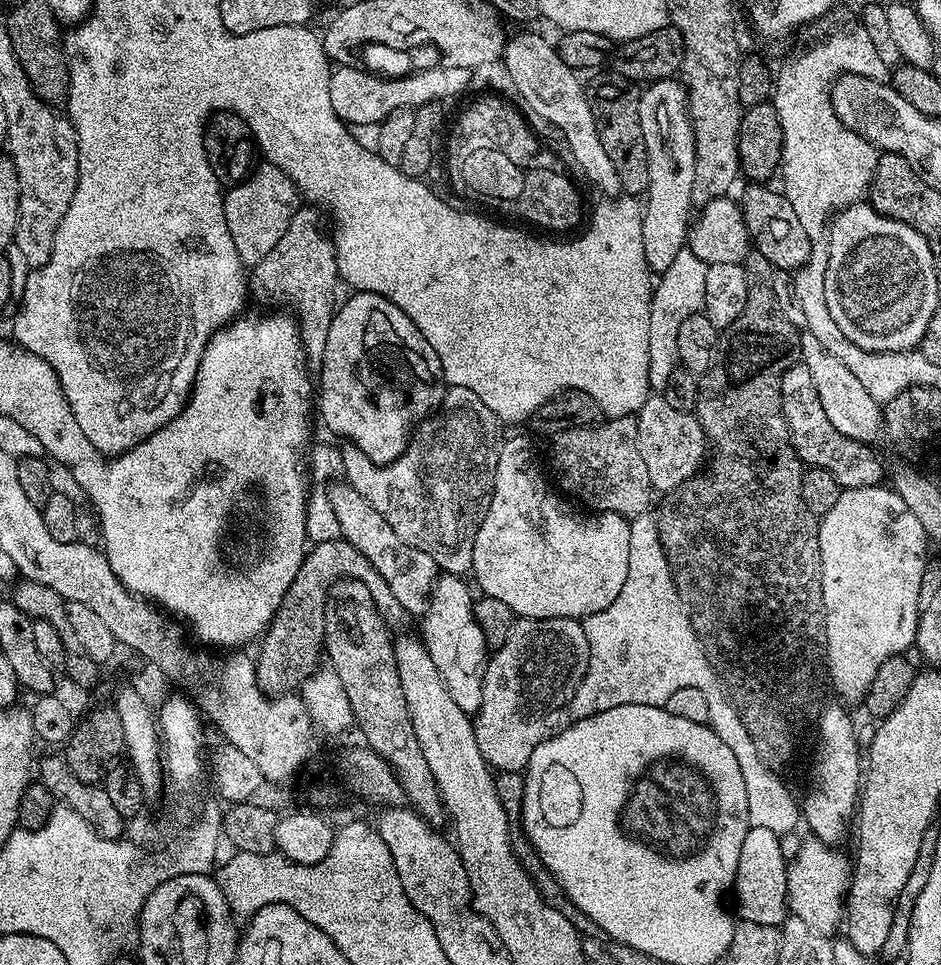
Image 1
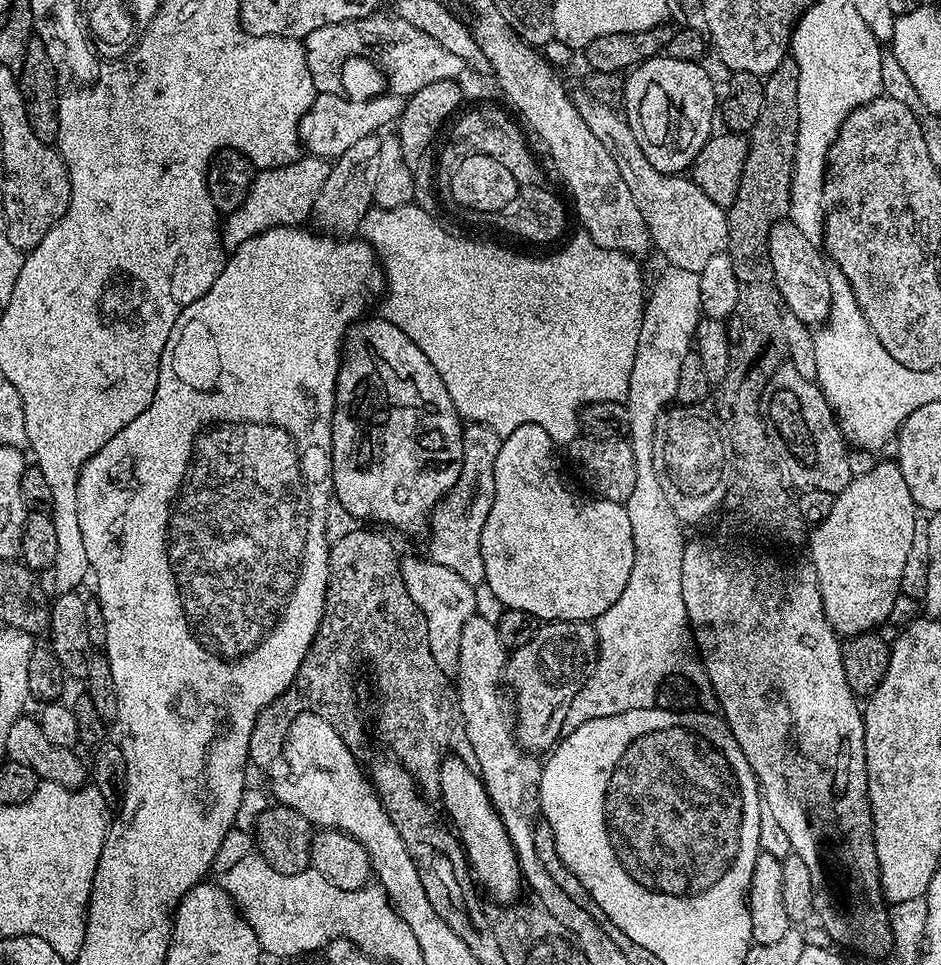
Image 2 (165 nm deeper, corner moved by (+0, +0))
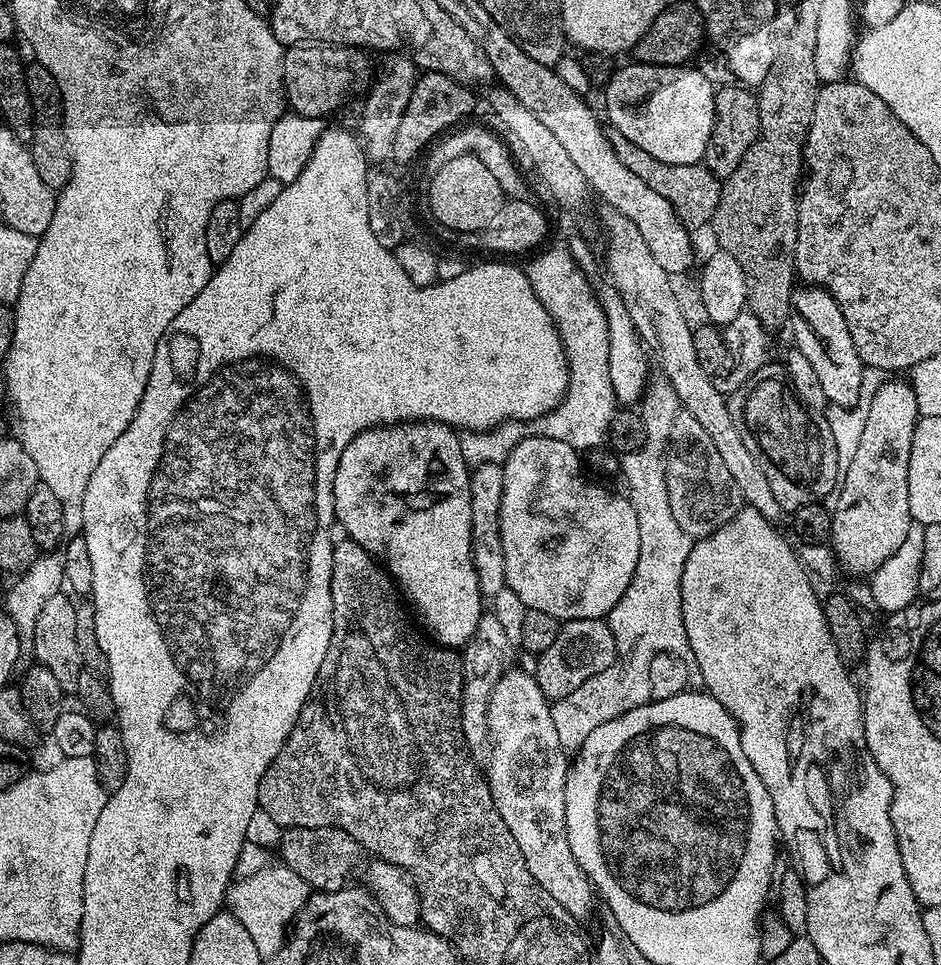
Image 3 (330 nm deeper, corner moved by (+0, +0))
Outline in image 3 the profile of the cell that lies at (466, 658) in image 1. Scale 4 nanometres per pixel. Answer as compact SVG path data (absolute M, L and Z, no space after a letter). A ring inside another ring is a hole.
M509 667L505 671L504 675L497 680L496 686L490 694L486 779L490 786L490 794L494 798L494 806L498 810L498 814L502 814L502 822L506 822L506 830L510 830L510 834L514 834L514 842L518 842L518 850L522 850L522 858L526 862L526 870L530 870L530 874L534 874L534 882L538 882L538 886L542 886L542 890L546 890L546 894L550 894L550 898L554 898L554 902L558 902L558 906L562 906L562 910L566 910L571 914L573 921L579 922L579 920L586 919L592 912L594 889L591 880L580 869L578 862L574 858L574 854L570 850L568 831L566 830L566 778L568 777L568 769L570 767L570 756L569 753L565 752L562 742L558 742L558 730L554 726L554 718L552 717L552 704L542 694L535 675L531 671L523 672L522 669L516 667Z

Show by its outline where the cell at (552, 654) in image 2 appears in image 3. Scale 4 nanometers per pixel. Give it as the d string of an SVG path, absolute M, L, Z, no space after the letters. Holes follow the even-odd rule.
M607 619L566 620L561 623L554 643L535 657L534 675L542 694L549 702L555 702L578 690L586 678L594 678L594 674L609 668L615 657L616 639Z

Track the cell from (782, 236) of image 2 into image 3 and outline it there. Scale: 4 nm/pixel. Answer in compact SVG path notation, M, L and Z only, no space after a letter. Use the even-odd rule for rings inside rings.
M800 286L792 293L792 307L795 319L800 319L796 324L795 347L806 354L810 366L814 366L828 404L837 408L859 405L856 403L862 399L860 387L866 368L860 362L854 338L850 338L850 330L838 302L822 286Z

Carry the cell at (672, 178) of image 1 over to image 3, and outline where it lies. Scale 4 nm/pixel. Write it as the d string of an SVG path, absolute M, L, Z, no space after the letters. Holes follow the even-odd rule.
M628 62L625 68L615 69L602 95L604 108L608 111L607 123L612 123L611 127L634 142L634 146L642 146L650 158L658 158L658 162L667 164L698 164L703 161L716 121L716 88L702 78L699 67L656 68L652 64Z

